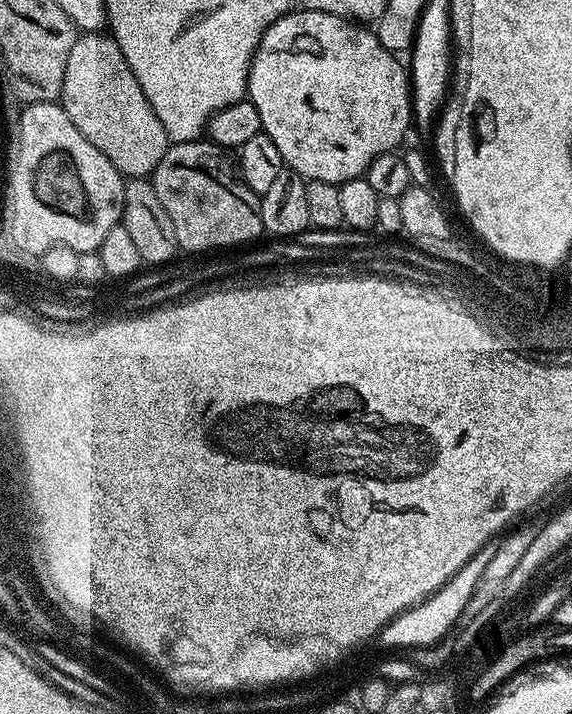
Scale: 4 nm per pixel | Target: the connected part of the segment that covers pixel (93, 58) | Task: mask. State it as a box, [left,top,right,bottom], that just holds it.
[58,32,170,178]

